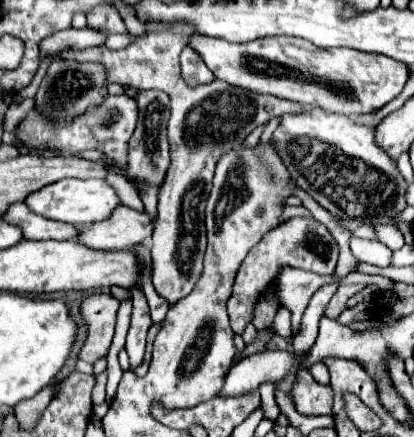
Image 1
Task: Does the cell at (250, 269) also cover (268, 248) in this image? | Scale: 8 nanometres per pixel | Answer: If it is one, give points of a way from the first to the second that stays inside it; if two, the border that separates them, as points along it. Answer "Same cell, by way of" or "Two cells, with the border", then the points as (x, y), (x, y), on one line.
Same cell, by way of (266, 260)

